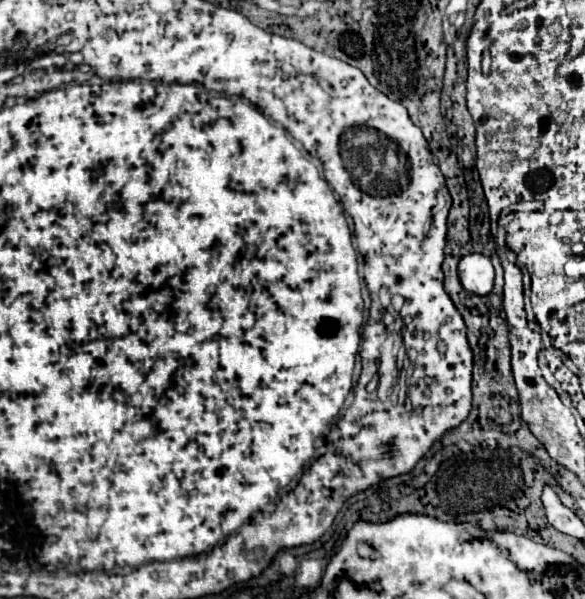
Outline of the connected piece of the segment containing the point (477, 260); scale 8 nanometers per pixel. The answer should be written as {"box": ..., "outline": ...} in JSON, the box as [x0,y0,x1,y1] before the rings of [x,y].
{"box":[459,254,493,296],"outline":[[[467,254],[459,262],[459,280],[471,294],[485,296],[493,290],[493,264],[485,254]]]}

